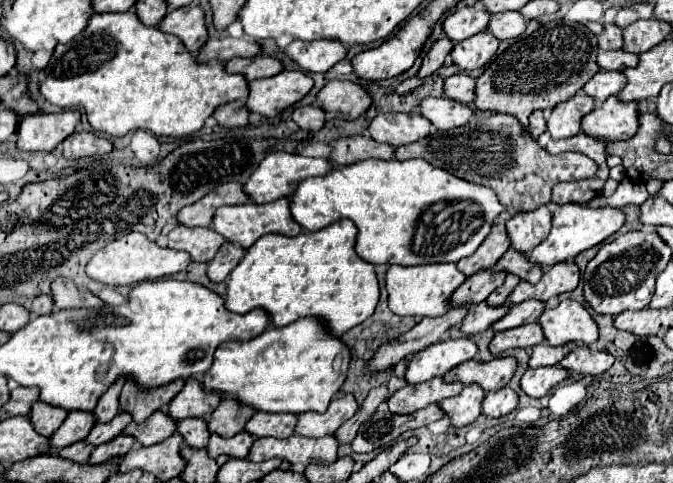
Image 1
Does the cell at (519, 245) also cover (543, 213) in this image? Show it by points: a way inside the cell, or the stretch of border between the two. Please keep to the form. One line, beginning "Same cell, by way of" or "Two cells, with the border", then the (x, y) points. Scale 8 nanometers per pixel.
Same cell, by way of (520, 234)

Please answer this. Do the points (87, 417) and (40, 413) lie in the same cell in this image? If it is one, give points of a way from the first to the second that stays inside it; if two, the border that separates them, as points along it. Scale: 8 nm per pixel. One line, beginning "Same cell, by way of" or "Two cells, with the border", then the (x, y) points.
Two cells, with the border (49, 438), (65, 421), (68, 413)

